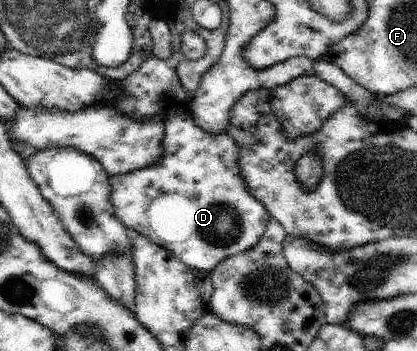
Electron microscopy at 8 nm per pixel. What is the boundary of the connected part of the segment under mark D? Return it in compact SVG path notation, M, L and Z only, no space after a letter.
M189 114L188 117L174 116L172 120L164 123L165 125L165 137L162 141L163 155L162 158L156 164L148 166L148 168L143 168L142 170L135 170L134 172L129 172L126 174L121 174L120 176L109 176L110 181L110 204L114 206L114 216L118 217L118 220L126 226L127 229L139 232L140 234L146 235L154 244L166 248L178 256L178 258L190 268L196 268L198 270L203 270L206 272L213 271L218 262L230 258L230 256L236 256L236 254L242 254L246 250L252 250L262 232L264 232L268 220L270 220L271 214L265 210L265 206L252 196L251 190L244 182L242 176L242 171L244 170L241 165L240 155L242 154L242 148L232 136L228 136L225 132L222 134L208 134L205 130L202 130L196 123L193 117Z

